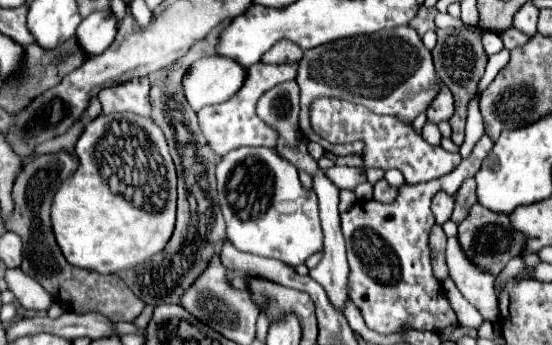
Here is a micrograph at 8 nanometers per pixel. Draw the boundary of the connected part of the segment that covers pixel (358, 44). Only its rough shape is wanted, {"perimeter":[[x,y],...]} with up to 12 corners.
{"perimeter":[[411,26],[335,40],[299,62],[299,126],[319,96],[411,124],[435,90],[431,52]]}

